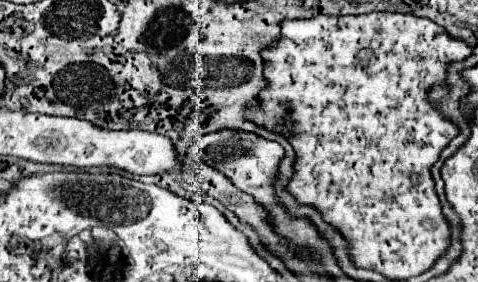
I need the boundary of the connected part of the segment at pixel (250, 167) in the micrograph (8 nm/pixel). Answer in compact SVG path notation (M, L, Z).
M221 130L221 132L213 132L213 134L205 134L205 136L197 138L191 144L191 148L187 150L187 154L195 162L203 162L203 164L215 168L217 172L221 172L223 176L227 176L241 192L247 192L249 196L255 198L257 204L263 204L265 210L269 210L269 204L281 206L275 200L273 182L275 182L275 174L277 174L277 164L285 152L277 142L263 140L251 132Z

